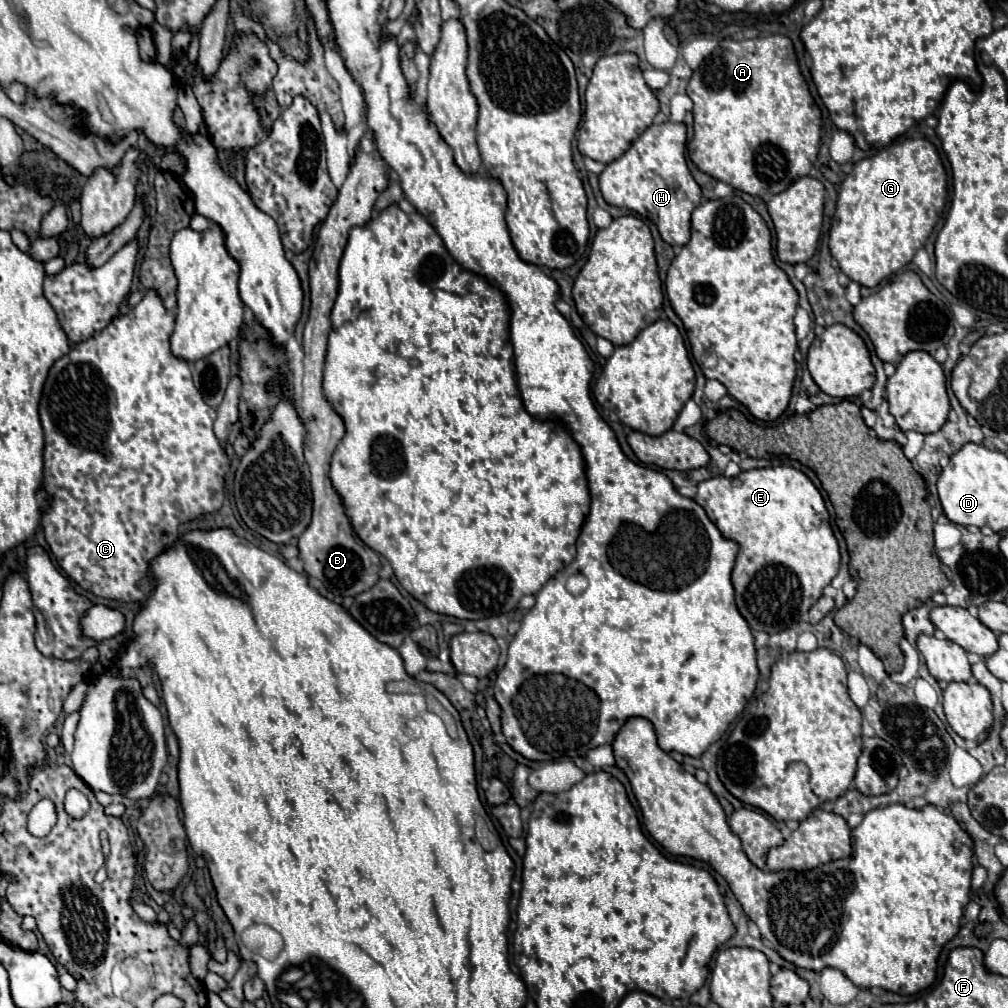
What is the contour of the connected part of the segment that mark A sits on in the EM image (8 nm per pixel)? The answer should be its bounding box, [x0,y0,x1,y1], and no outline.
[687,35,823,197]

